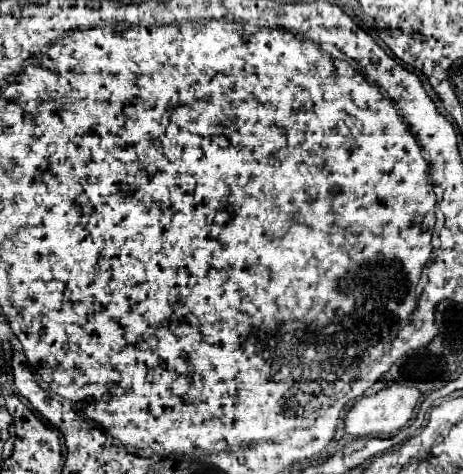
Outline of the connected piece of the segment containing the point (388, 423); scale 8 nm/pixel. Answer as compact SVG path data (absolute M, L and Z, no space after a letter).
M399 383L383 388L371 397L363 397L347 413L345 431L353 437L361 437L361 435L371 435L371 437L383 437L385 435L385 437L389 437L389 435L395 435L413 417L413 409L415 409L419 397L421 397L421 391L417 391L417 388Z

